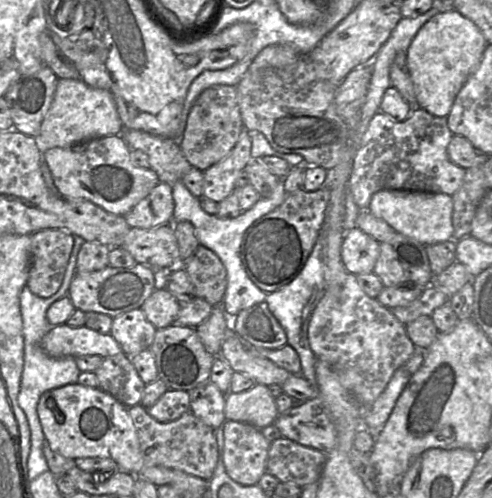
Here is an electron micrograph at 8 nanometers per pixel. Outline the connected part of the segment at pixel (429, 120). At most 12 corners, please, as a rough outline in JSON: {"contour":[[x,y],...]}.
{"contour":[[379,110],[348,182],[366,210],[383,189],[452,196],[446,117]]}

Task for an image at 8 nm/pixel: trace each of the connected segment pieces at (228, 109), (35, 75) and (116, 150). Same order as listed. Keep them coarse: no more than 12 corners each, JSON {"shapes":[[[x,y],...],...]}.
{"shapes":[[[236,86],[194,102],[179,146],[204,172],[243,129]],[[43,65],[3,97],[15,130],[40,133],[58,79]],[[116,134],[43,153],[56,189],[124,216],[159,182]]]}

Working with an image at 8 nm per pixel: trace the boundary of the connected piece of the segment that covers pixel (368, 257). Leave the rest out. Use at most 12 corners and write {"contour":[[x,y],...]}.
{"contour":[[360,228],[345,233],[348,273],[372,273],[380,243]]}

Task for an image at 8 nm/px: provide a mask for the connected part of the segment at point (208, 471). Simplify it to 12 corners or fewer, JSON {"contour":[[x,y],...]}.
{"contour":[[128,408],[144,467],[209,481],[215,431],[191,411],[159,422]]}

